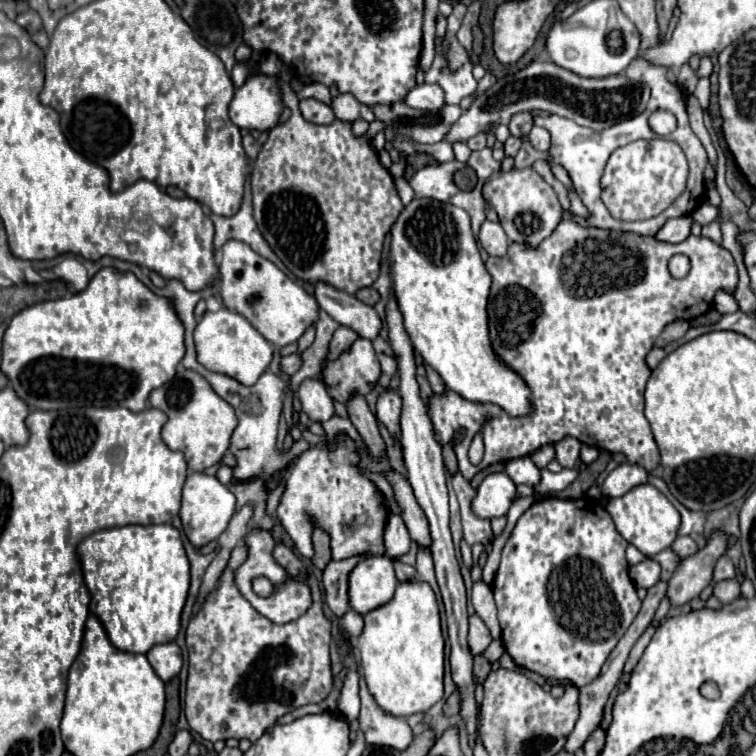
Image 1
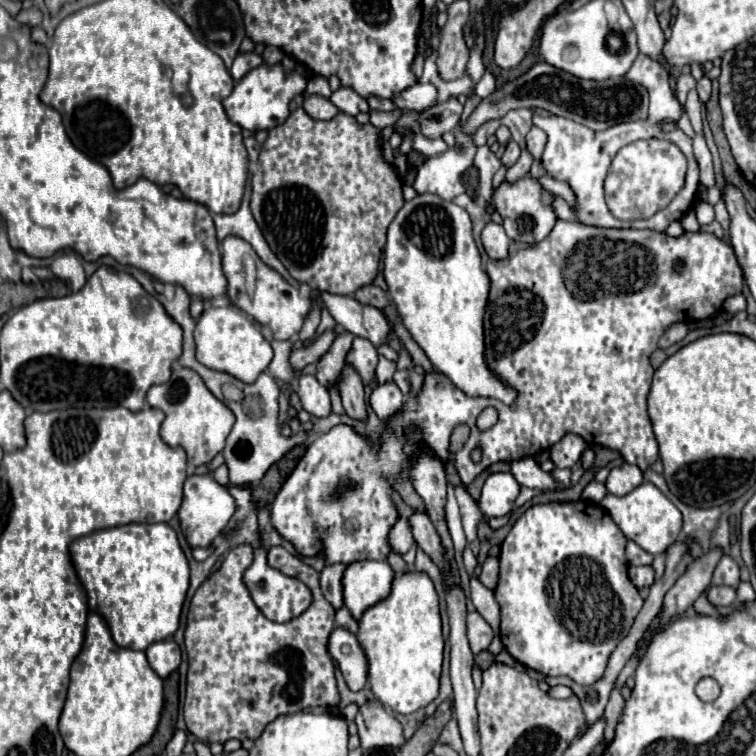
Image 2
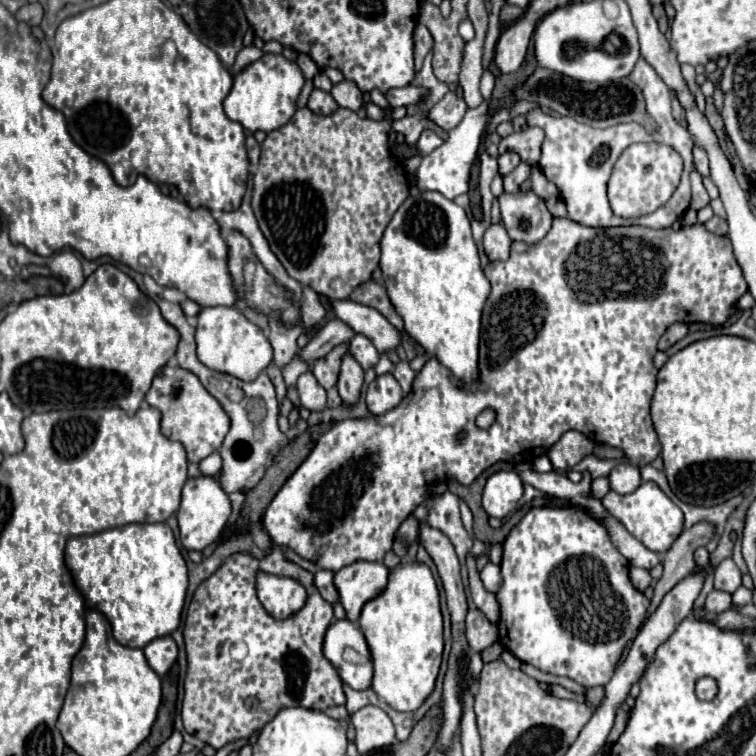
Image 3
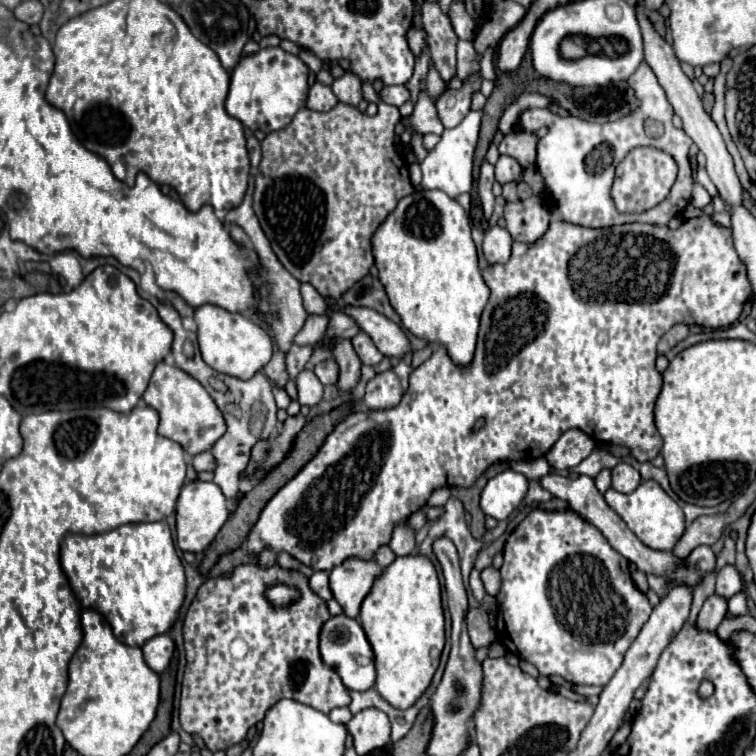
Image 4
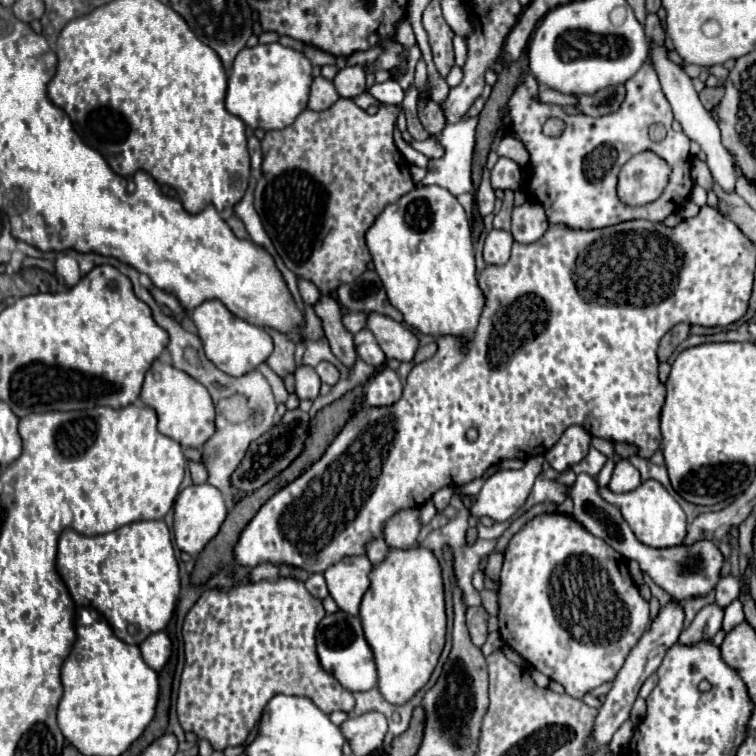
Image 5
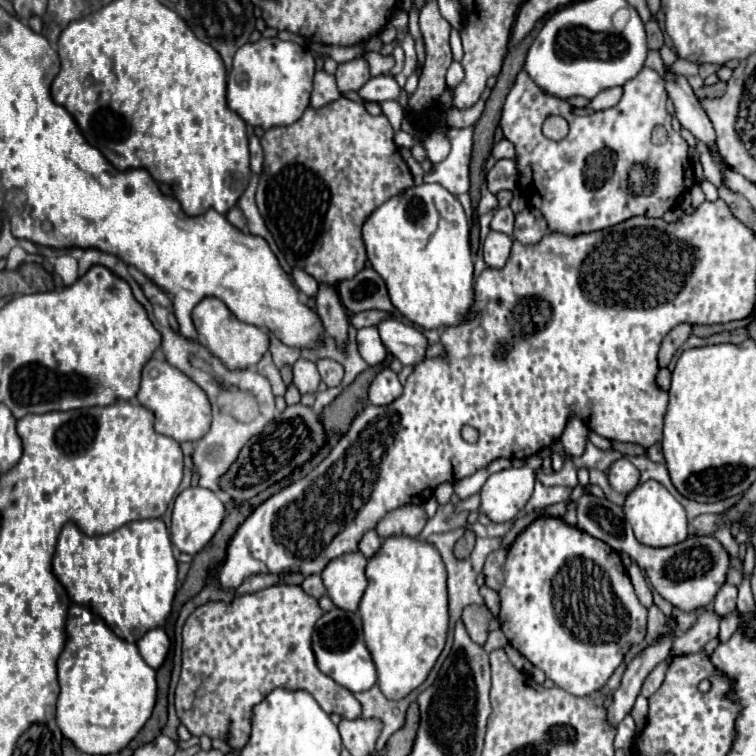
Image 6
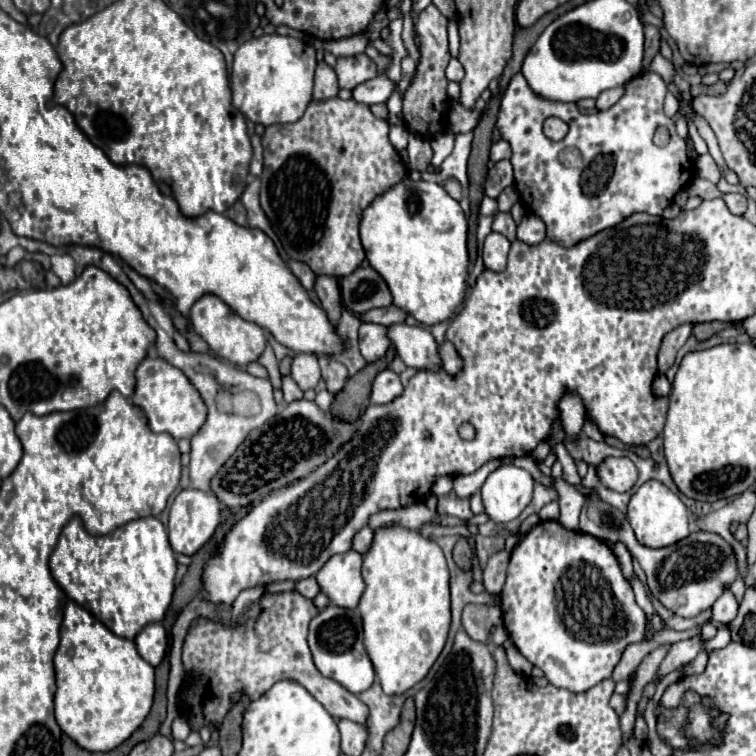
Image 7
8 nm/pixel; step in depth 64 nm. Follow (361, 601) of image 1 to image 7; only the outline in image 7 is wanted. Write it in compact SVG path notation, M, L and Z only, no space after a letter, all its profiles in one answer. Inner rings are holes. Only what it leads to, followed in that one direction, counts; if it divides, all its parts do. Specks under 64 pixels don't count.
M348 550L340 556L332 556L324 568L316 574L316 582L332 604L342 608L356 608L364 592L364 580L360 574L362 556Z

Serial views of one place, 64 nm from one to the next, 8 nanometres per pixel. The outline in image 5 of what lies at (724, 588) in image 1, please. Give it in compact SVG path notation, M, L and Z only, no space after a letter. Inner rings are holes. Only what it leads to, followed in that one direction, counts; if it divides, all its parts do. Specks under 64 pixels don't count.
M716 604L704 606L696 614L692 624L686 630L682 630L678 642L684 644L684 646L692 646L692 644L698 644L700 640L712 640L714 634L722 626L722 616L724 616L724 610L718 608Z

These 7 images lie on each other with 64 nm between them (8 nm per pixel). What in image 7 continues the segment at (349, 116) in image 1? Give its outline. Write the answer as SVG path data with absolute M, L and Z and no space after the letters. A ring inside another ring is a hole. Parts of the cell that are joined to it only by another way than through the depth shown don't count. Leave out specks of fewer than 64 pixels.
M360 54L360 56L340 56L336 60L334 70L338 74L340 88L348 88L348 90L352 90L358 84L378 76L376 62L372 58L368 58L366 54Z

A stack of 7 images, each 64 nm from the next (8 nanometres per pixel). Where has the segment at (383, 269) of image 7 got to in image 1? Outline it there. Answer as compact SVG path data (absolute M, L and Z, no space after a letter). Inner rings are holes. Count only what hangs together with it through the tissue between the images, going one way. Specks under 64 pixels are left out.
M414 198L398 216L398 220L392 224L392 230L390 230L390 278L392 278L392 288L394 288L394 298L398 302L398 310L402 312L404 316L404 328L412 340L412 346L416 352L422 354L422 358L440 374L440 378L444 380L444 384L458 392L460 396L464 396L466 400L478 400L478 402L492 402L492 404L498 404L502 406L510 416L524 416L532 410L530 406L530 390L528 386L524 384L524 380L512 372L508 366L504 366L492 346L490 346L490 338L488 338L488 312L486 312L486 304L488 304L488 292L490 292L490 274L480 258L480 252L478 252L478 244L474 240L474 234L470 230L470 216L466 210L454 206L454 204L448 204L448 202L440 202L440 200L428 200L428 198Z

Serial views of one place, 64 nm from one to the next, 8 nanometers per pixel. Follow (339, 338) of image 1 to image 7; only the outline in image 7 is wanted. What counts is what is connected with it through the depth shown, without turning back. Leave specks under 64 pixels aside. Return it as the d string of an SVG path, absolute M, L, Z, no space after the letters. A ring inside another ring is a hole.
M320 356L318 360L320 360L322 378L324 378L324 382L326 382L326 388L328 388L330 394L336 396L336 394L344 388L346 380L348 380L348 370L346 370L344 364L340 364L340 362L338 362L336 358L332 358L332 356Z

